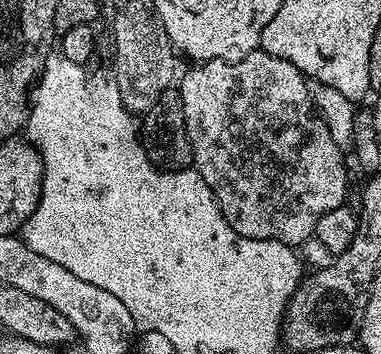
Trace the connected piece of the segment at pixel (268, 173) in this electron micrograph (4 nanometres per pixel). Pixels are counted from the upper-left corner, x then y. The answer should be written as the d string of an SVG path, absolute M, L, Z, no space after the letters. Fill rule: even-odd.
M260 49L247 53L247 57L242 59L201 61L193 65L193 68L182 77L179 90L183 97L183 121L187 125L187 137L191 141L193 150L192 166L196 174L201 175L203 181L207 181L207 185L215 193L223 217L231 225L231 229L235 229L235 233L248 239L270 239L280 243L300 245L314 238L319 217L323 217L323 213L331 213L331 209L344 204L345 193L351 186L351 179L345 172L345 159L341 156L344 155L343 148L335 145L335 141L331 141L331 133L327 133L327 125L317 118L309 97L309 83L301 71L295 69L295 65L291 65L291 61L283 61Z

